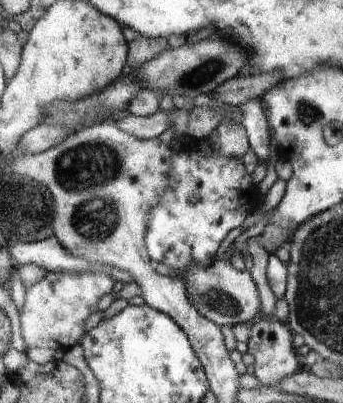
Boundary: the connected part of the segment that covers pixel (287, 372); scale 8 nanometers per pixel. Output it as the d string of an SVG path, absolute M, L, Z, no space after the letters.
M260 317L251 326L248 352L255 358L254 376L263 385L277 386L283 379L297 373L299 360L293 352L291 334L285 322Z

